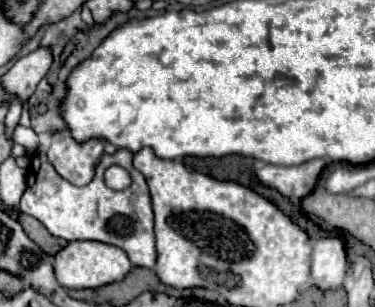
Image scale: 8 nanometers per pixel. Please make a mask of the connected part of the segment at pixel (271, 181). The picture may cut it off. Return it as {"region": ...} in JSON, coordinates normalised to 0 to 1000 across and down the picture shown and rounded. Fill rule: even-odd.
{"region":[[[843,515],[843,521],[811,528],[800,541],[768,541],[768,547],[699,534],[677,554],[677,567],[688,573],[688,586],[704,606],[741,619],[779,664],[800,664],[805,645],[837,619],[848,573],[869,534],[875,528],[864,515]]]}

